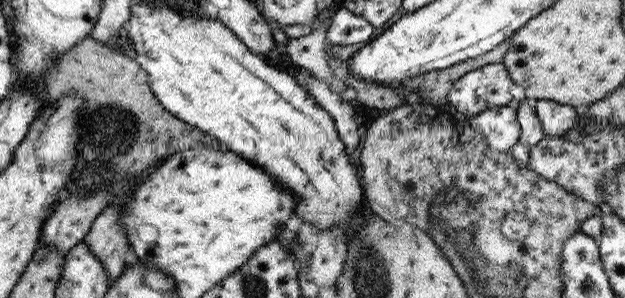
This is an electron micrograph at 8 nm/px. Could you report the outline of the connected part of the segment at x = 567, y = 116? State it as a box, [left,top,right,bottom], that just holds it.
[532,100,578,136]

